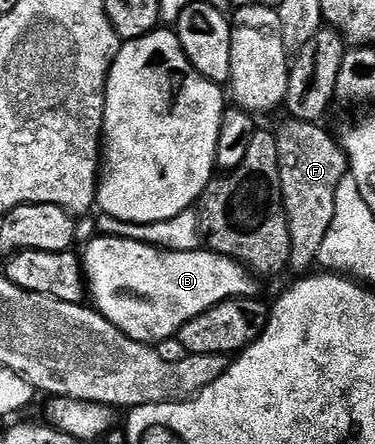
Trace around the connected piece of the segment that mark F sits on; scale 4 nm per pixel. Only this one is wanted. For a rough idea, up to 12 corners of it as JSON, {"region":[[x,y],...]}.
{"region":[[321,124],[275,130],[289,270],[307,276],[349,161]]}

